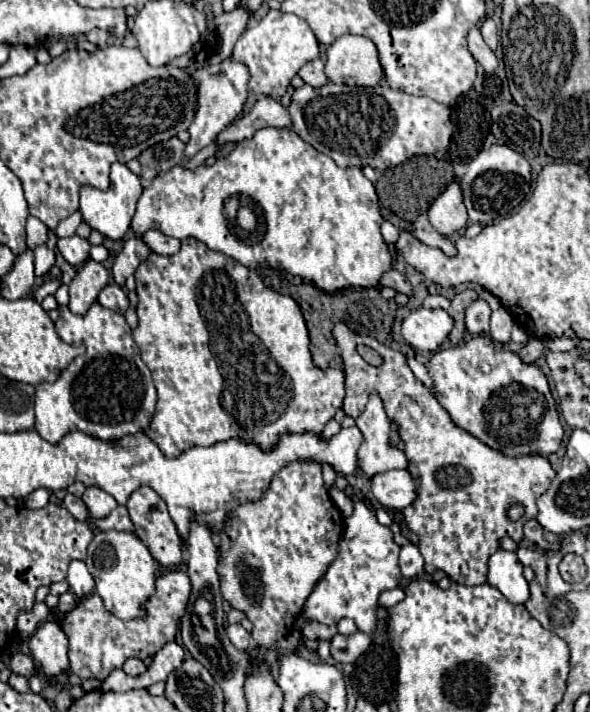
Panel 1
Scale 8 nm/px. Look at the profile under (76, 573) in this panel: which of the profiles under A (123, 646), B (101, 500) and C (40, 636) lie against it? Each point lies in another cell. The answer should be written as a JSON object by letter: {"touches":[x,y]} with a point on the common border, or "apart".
{"A":{"touches":[86,595]},"B":"apart","C":"apart"}

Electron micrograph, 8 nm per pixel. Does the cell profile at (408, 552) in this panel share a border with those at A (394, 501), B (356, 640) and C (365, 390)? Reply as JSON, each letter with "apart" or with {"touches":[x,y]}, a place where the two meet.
{"A":"apart","B":"apart","C":{"touches":[422,557]}}

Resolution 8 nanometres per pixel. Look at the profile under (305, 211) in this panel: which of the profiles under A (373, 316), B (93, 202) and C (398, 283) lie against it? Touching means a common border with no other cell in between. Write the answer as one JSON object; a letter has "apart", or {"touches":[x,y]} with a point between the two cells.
{"A":{"touches":[350,287]},"B":{"touches":[135,208]},"C":{"touches":[383,274]}}

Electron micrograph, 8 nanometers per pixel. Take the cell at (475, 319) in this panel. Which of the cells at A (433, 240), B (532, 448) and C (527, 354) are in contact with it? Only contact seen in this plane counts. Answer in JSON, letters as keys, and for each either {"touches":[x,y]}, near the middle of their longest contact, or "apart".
{"A":"apart","B":{"touches":[481,334]},"C":"apart"}

